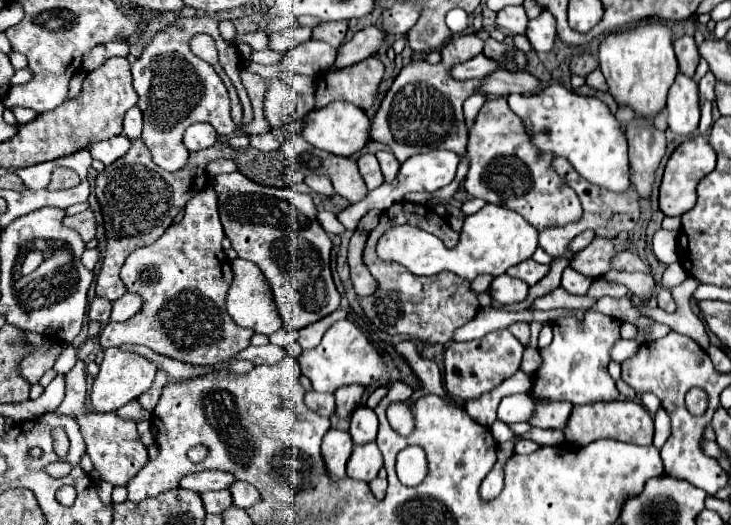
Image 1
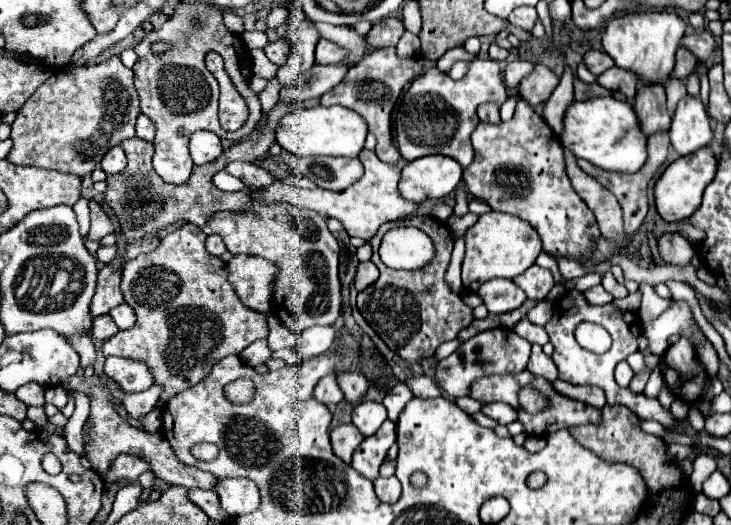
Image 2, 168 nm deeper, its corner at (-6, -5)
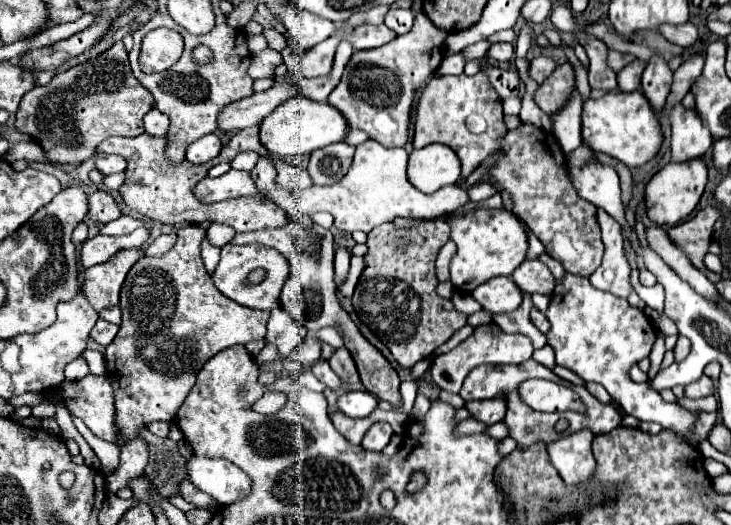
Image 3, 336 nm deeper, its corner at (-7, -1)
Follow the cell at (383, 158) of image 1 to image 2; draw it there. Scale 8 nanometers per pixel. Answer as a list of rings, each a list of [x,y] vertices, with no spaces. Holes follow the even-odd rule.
[[[393,46],[373,50],[371,54],[363,56],[363,60],[355,64],[355,68],[349,70],[343,84],[335,86],[331,92],[321,96],[321,104],[323,106],[339,104],[339,106],[351,108],[357,114],[361,114],[369,124],[369,132],[375,134],[375,138],[377,138],[375,152],[377,152],[379,160],[383,160],[387,164],[397,164],[401,160],[401,154],[399,154],[399,150],[391,138],[391,112],[393,112],[393,106],[395,106],[403,86],[407,82],[411,82],[415,76],[419,76],[421,70],[423,70],[423,58],[421,56],[397,58]]]

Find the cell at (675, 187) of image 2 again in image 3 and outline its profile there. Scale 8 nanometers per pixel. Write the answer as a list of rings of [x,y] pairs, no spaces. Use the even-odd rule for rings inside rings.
[[[700,158],[692,160],[692,162],[664,166],[646,184],[644,200],[646,200],[646,208],[648,208],[648,218],[658,226],[674,226],[674,224],[682,222],[700,202],[700,196],[702,196],[704,186],[706,186],[706,178],[708,178],[706,164]]]

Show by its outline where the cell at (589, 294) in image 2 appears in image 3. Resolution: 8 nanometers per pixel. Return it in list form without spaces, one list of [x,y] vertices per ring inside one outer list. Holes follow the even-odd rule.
[[[602,208],[598,210],[598,222],[602,228],[602,242],[606,246],[606,252],[600,268],[590,276],[590,282],[600,290],[606,290],[620,298],[628,298],[634,288],[630,284],[630,266],[622,250],[620,224]]]

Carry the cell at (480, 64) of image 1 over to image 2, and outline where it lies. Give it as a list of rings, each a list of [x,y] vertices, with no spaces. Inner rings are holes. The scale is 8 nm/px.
[[[515,60],[515,62],[509,62],[503,70],[503,80],[507,84],[507,88],[511,90],[517,90],[519,82],[523,76],[527,76],[529,72],[533,70],[533,64],[531,62],[525,62],[525,60]]]

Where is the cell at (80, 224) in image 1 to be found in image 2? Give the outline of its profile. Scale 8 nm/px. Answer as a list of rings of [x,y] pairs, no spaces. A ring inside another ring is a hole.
[[[89,202],[89,208],[91,208],[91,230],[87,234],[87,240],[99,242],[103,236],[113,232],[113,224],[97,202]]]

